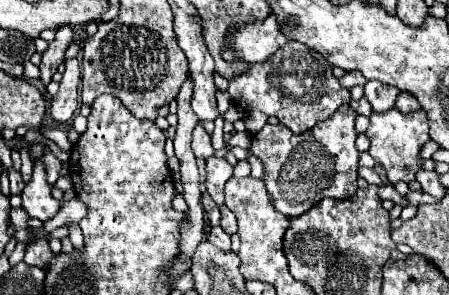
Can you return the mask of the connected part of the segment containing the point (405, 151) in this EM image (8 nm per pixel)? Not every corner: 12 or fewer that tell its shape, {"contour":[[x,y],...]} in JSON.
{"contour":[[424,111],[372,113],[366,137],[392,185],[414,181]]}

